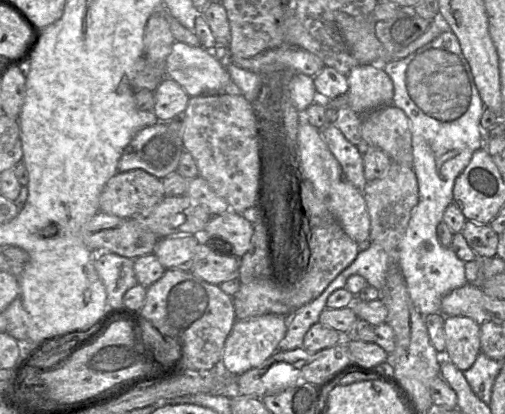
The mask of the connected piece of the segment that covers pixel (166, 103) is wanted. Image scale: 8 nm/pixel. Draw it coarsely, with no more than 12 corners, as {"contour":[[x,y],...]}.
{"contour":[[165,77],[155,90],[153,112],[159,121],[183,113],[190,96]]}

